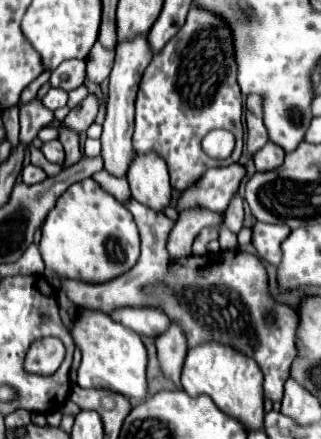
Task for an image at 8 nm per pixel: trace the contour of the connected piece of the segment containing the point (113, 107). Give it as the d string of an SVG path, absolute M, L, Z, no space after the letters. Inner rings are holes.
M134 38L130 42L122 42L122 46L116 46L116 62L110 74L108 82L108 106L106 106L106 120L104 120L104 132L102 132L102 158L104 168L114 176L126 176L128 164L134 156L132 148L132 128L134 128L134 100L138 82L152 62L152 50L146 42L146 38Z

